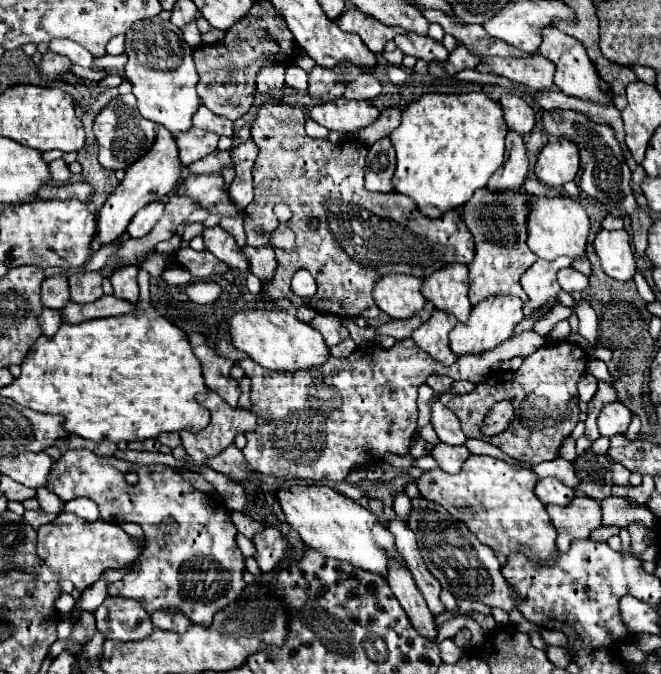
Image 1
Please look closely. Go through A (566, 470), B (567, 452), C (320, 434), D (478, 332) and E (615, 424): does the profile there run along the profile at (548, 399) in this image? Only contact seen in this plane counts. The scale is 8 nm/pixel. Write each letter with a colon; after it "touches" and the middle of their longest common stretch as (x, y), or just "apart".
A: touches (545, 461)
B: touches (561, 445)
C: touches (534, 351)
D: apart
E: apart

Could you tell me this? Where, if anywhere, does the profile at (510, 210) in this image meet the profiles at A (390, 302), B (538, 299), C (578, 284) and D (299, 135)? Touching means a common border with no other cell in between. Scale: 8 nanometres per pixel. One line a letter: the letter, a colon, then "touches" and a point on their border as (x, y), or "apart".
A: apart
B: touches (522, 286)
C: apart
D: touches (470, 233)

